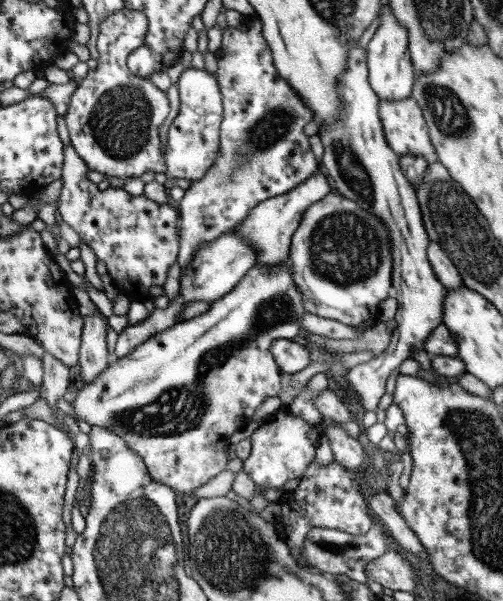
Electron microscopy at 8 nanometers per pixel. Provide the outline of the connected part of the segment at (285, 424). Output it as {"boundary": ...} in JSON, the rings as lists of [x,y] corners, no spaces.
{"boundary":[[[288,404],[278,409],[273,415],[261,421],[257,429],[250,436],[251,454],[243,460],[242,469],[261,488],[279,489],[292,481],[292,479],[302,479],[309,467],[317,458],[317,449],[324,436],[324,417],[316,408],[314,409],[314,419],[304,419],[294,413],[292,405]]]}

